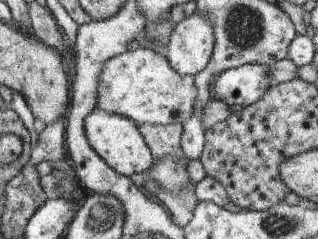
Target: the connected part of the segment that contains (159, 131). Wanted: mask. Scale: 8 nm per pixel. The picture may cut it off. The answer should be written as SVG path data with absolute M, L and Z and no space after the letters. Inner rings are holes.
M173 123L170 125L150 125L139 126L140 134L148 148L150 148L154 162L162 160L166 156L176 156L187 163L184 152L180 146L180 136L182 135L183 124Z

